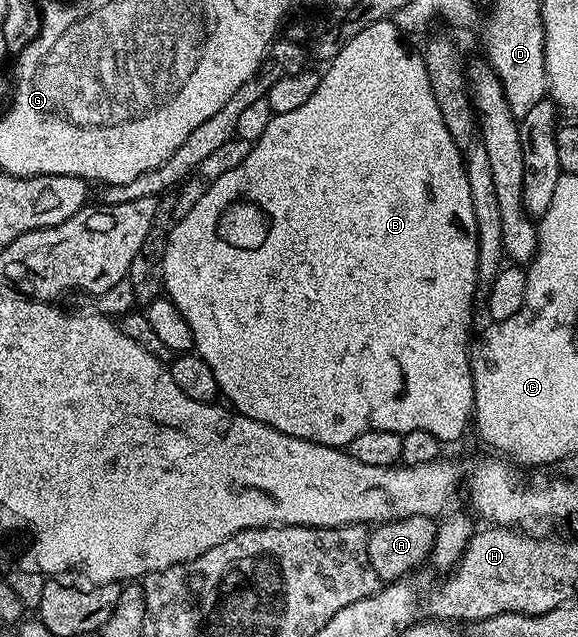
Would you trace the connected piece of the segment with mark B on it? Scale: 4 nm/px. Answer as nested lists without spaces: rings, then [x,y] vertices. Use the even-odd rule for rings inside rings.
[[[392,19],[380,20],[363,30],[353,32],[350,37],[346,44],[342,43],[338,47],[336,58],[328,61],[326,68],[329,69],[320,73],[321,81],[319,86],[315,86],[315,94],[311,94],[311,98],[307,98],[307,102],[303,102],[303,106],[298,106],[296,110],[290,110],[288,114],[274,114],[271,122],[267,122],[267,130],[263,130],[263,134],[252,145],[247,158],[244,158],[239,166],[227,170],[219,177],[199,198],[199,202],[195,202],[195,206],[187,211],[186,216],[173,224],[175,226],[170,230],[169,237],[165,240],[165,253],[161,256],[161,276],[165,279],[164,295],[179,310],[179,314],[183,314],[183,318],[187,318],[187,326],[191,326],[196,355],[201,356],[203,362],[207,362],[207,366],[211,366],[211,374],[215,374],[215,382],[220,395],[226,396],[230,400],[226,401],[242,416],[271,426],[288,436],[303,438],[307,442],[339,449],[344,449],[352,440],[359,438],[359,434],[372,428],[402,434],[411,430],[427,430],[427,434],[435,434],[435,438],[439,438],[442,442],[457,440],[464,434],[468,424],[470,427],[473,420],[473,375],[471,374],[469,350],[471,337],[474,335],[473,295],[479,291],[477,283],[479,242],[475,226],[475,206],[471,206],[471,186],[467,186],[463,152],[451,138],[447,126],[443,126],[443,114],[439,114],[435,94],[431,94],[431,78],[427,78],[424,55],[420,51],[412,52],[405,45],[406,37],[396,23]]]

